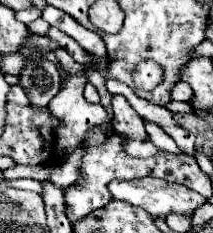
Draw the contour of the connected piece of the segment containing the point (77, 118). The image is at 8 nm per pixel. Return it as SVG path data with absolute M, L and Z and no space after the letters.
M67 75L65 81L63 81L63 89L47 105L49 113L59 121L59 125L55 129L55 133L57 133L57 151L61 155L59 165L65 165L67 159L69 159L69 155L73 153L73 149L79 143L83 143L85 131L89 127L99 127L103 121L107 121L107 111L101 104L100 106L94 105L83 99L85 83L87 83L87 79L83 75Z

